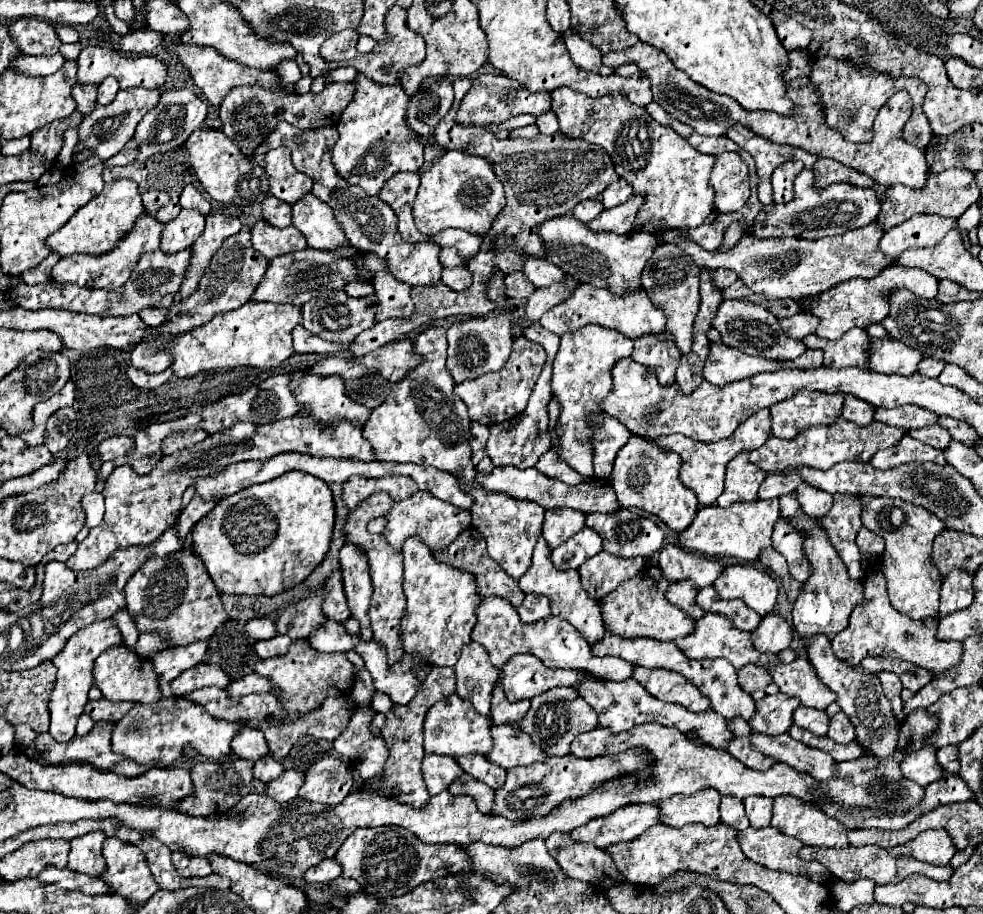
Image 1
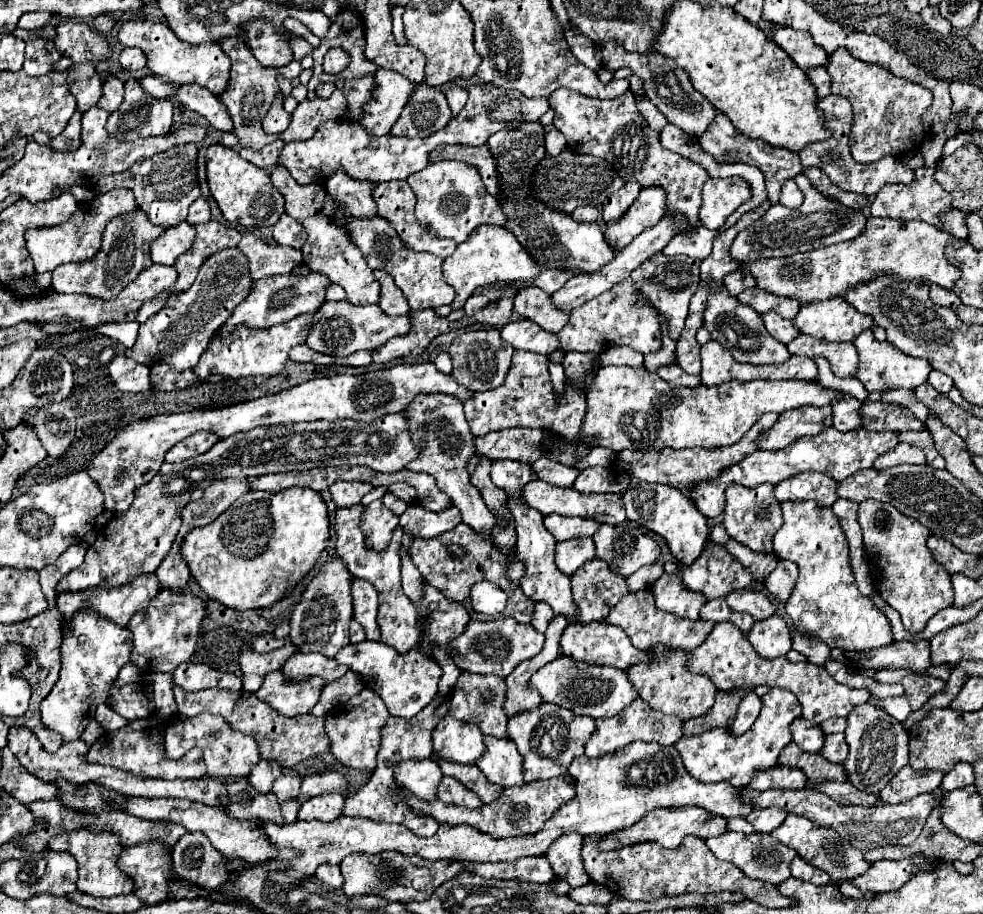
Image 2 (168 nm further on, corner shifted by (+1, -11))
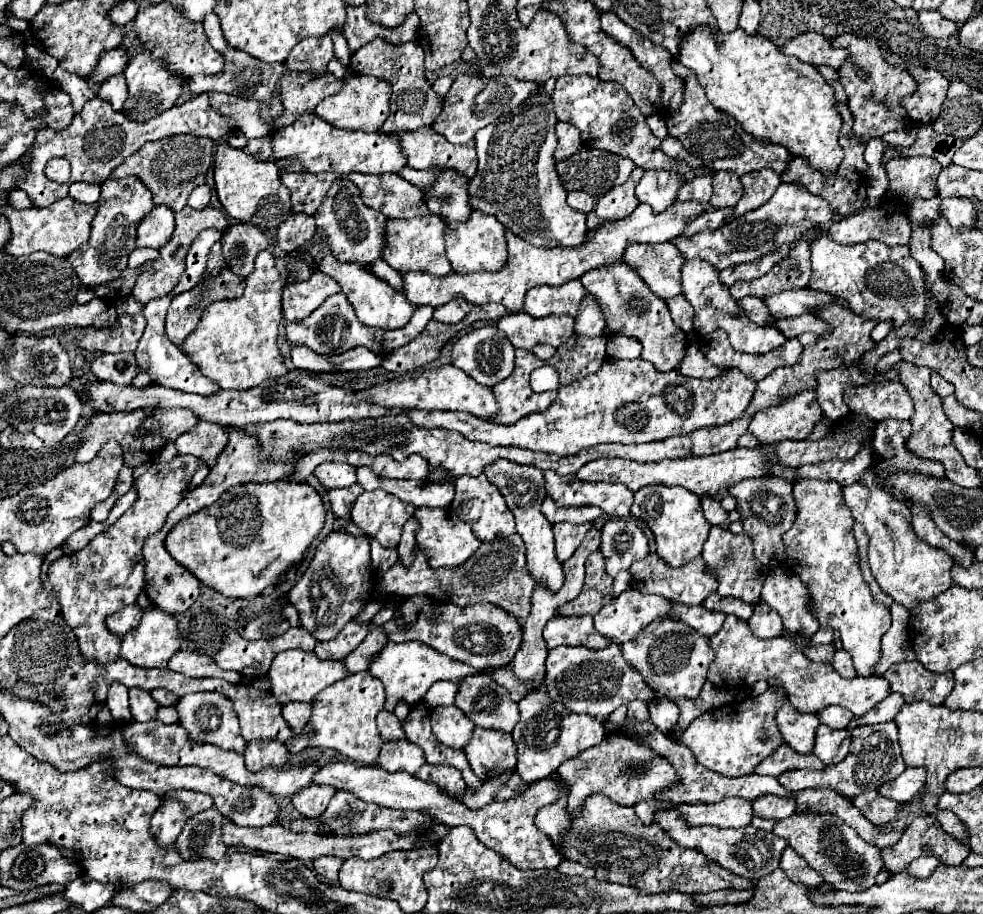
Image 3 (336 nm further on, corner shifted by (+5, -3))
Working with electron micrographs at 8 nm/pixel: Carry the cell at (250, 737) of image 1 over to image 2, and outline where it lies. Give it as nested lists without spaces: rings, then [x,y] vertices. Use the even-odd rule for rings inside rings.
[[[174,715],[170,719],[170,725],[166,729],[166,755],[168,759],[180,759],[190,751],[192,747],[198,747],[204,751],[204,761],[208,767],[210,777],[246,777],[250,769],[260,761],[260,751],[254,739],[240,731],[232,731],[228,727],[226,719],[220,719],[220,715],[196,715],[196,717],[184,717]]]

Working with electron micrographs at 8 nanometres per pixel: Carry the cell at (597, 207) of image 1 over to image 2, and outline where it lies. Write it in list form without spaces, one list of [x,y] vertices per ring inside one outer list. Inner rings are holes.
[[[582,205],[582,207],[576,207],[576,211],[572,211],[572,217],[580,223],[592,223],[592,221],[598,221],[598,209],[594,205]]]

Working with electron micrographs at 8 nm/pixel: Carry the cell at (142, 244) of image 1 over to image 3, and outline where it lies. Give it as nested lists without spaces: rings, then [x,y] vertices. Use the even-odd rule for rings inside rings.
[[[140,179],[104,181],[100,187],[100,205],[96,219],[92,221],[92,235],[80,251],[74,251],[68,257],[82,287],[98,287],[120,277],[128,267],[128,255],[136,249],[136,227],[154,209],[152,193],[140,183]]]

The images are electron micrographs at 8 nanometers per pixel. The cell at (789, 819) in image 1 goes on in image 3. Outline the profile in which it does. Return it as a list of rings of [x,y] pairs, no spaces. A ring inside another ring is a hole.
[[[794,813],[792,817],[776,821],[772,833],[786,839],[788,845],[796,849],[796,853],[800,853],[800,857],[804,857],[804,861],[836,889],[866,891],[874,885],[878,871],[884,867],[880,859],[880,849],[860,839],[860,835],[852,827],[848,827],[838,815],[832,813]]]

